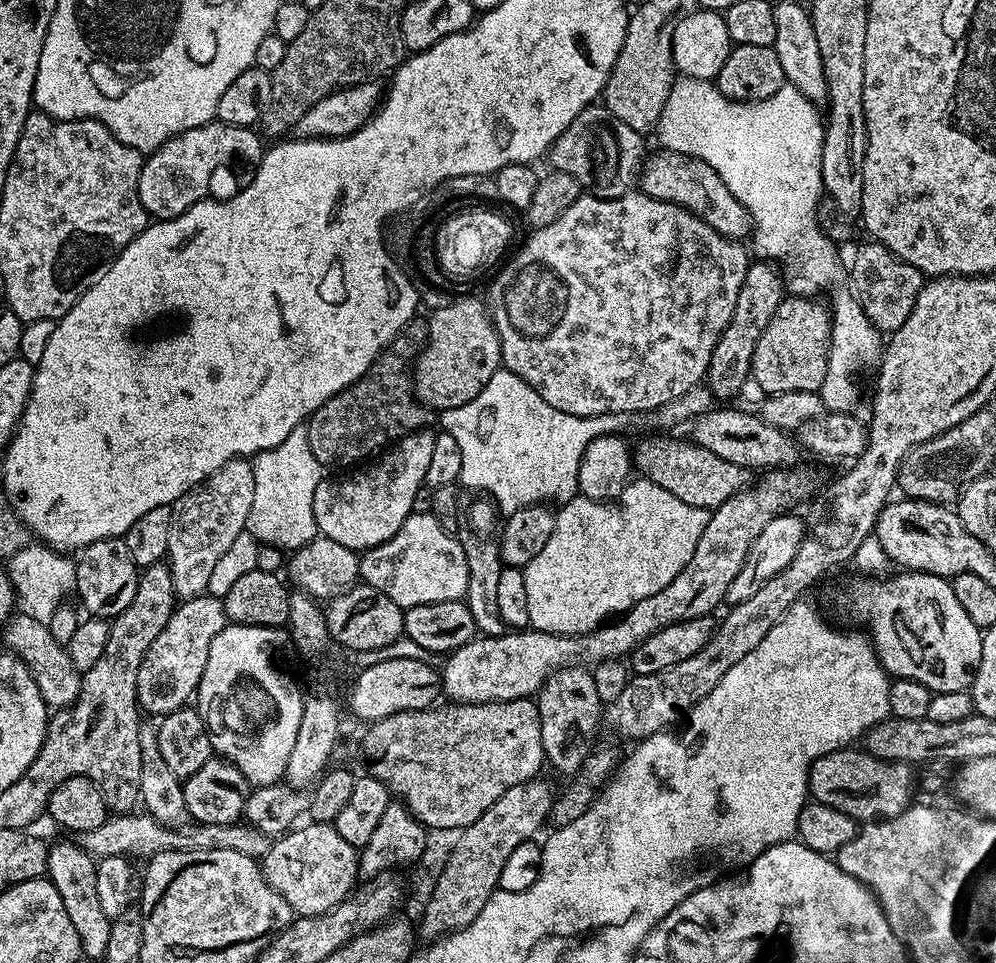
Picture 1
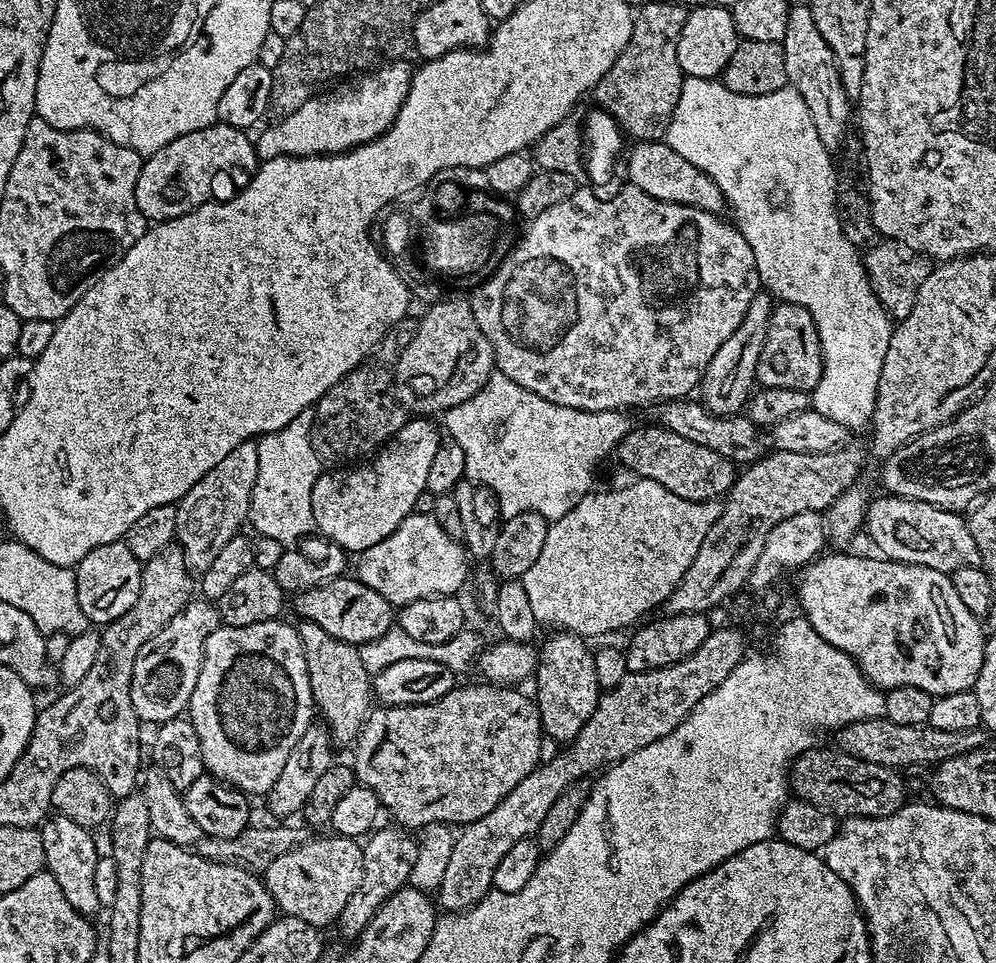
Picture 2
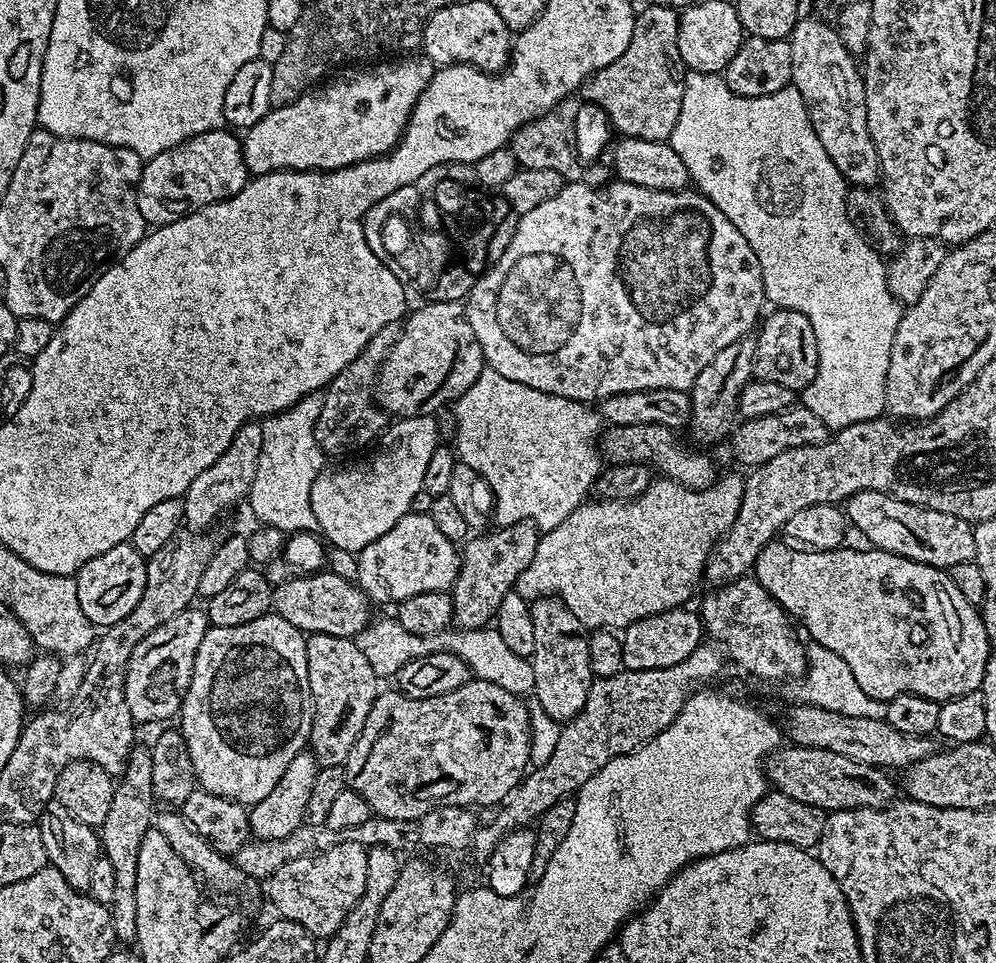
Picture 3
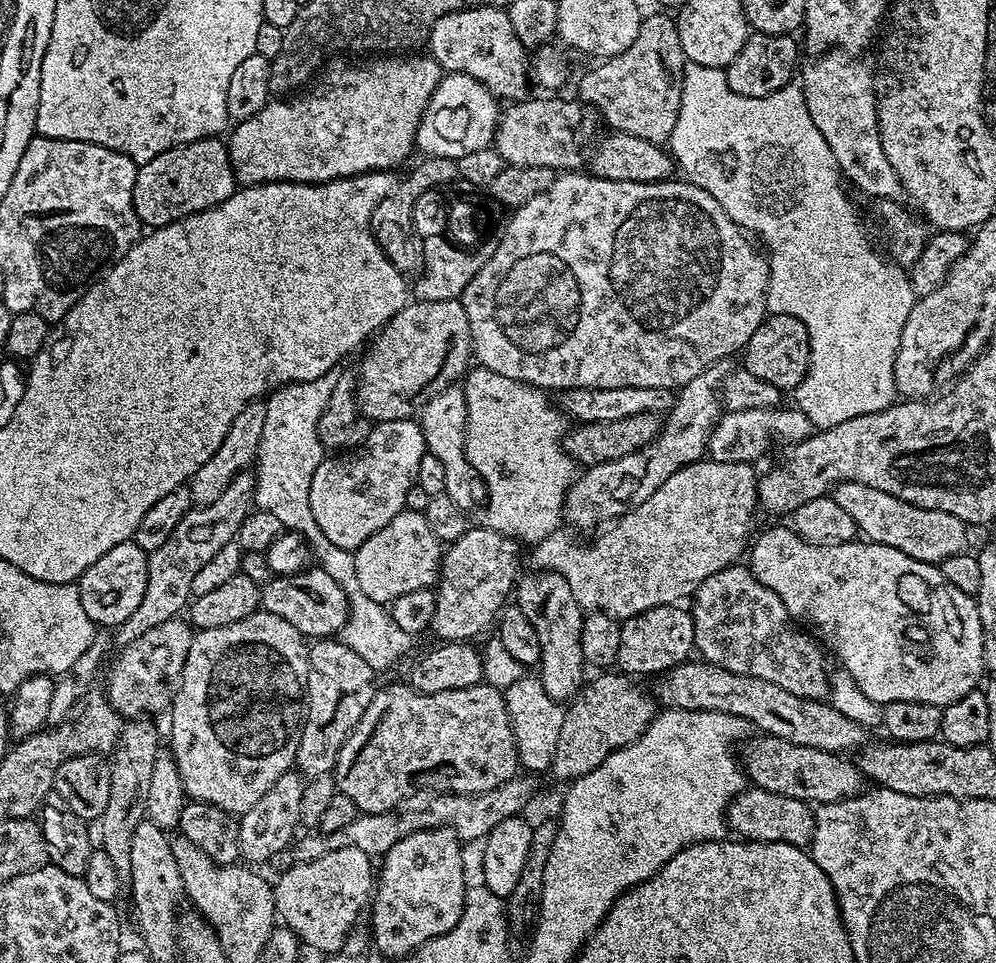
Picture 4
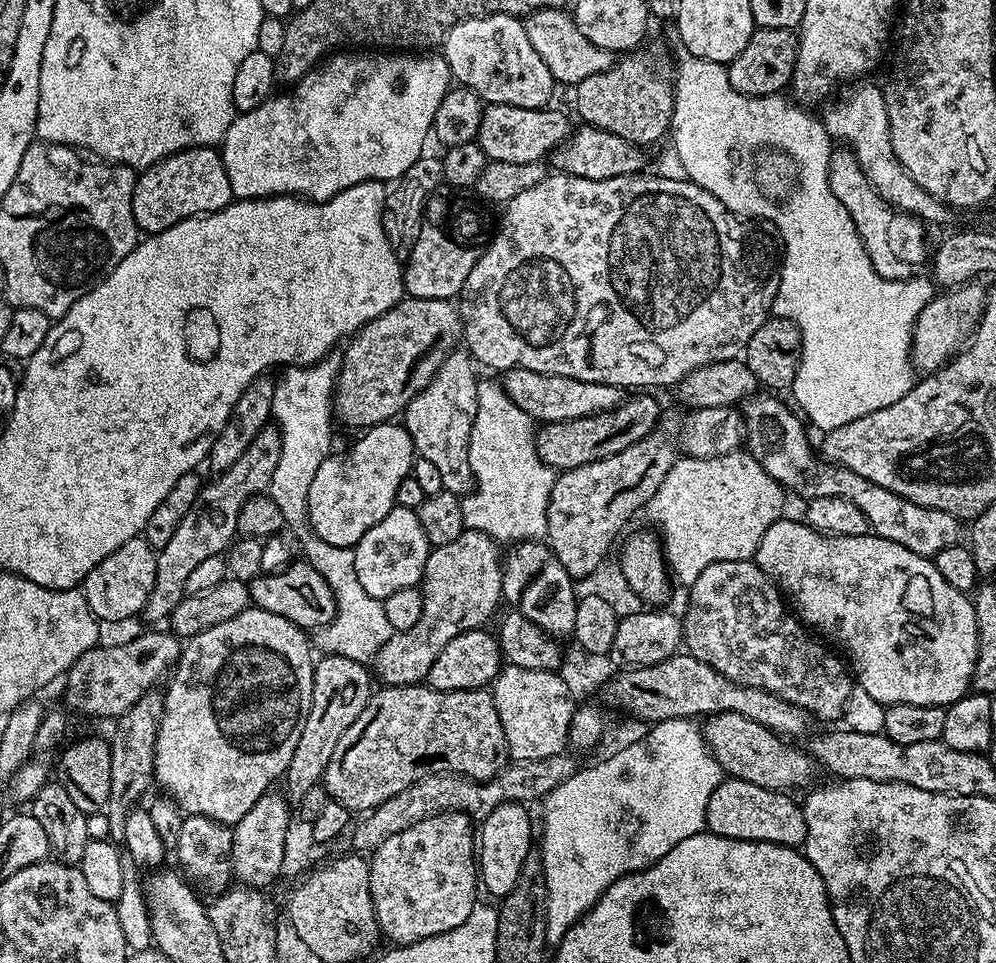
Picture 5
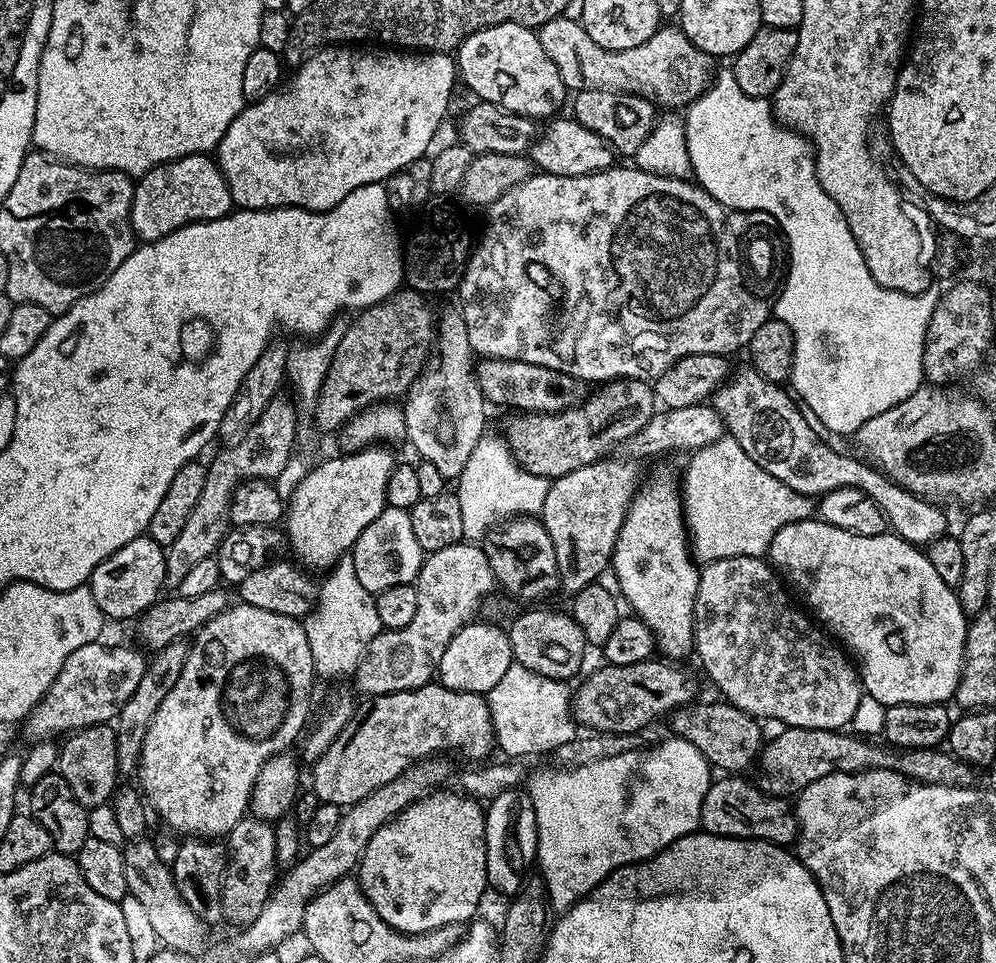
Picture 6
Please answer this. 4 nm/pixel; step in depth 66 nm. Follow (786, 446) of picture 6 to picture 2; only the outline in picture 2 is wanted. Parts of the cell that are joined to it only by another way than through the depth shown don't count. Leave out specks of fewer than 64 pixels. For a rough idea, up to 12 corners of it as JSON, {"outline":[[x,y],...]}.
{"outline":[[891,494],[863,531],[886,560],[949,574],[980,564],[967,519]]}

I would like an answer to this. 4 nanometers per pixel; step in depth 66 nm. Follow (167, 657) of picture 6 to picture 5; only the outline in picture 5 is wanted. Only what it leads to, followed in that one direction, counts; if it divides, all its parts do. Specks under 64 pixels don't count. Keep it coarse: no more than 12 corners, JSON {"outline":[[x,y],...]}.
{"outline":[[164,692],[142,694],[110,735],[111,839],[154,784]]}

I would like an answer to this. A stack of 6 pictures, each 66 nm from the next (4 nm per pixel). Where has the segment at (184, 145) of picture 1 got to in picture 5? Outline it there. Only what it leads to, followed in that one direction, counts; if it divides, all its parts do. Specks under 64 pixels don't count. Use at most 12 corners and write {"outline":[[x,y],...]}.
{"outline":[[215,147],[143,169],[132,209],[161,232],[233,203]]}

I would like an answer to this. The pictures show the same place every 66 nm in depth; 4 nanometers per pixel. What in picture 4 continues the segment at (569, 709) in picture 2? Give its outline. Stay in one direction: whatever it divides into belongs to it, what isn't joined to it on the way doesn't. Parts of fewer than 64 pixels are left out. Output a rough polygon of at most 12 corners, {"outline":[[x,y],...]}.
{"outline":[[556,572],[519,577],[538,634],[538,677],[571,701],[585,683],[585,609]]}

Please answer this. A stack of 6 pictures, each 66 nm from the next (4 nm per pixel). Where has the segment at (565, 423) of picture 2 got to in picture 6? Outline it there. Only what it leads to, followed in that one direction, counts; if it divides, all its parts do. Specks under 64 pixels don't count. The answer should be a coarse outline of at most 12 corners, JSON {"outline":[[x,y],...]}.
{"outline":[[485,434],[454,484],[464,540],[539,517],[549,483]]}

